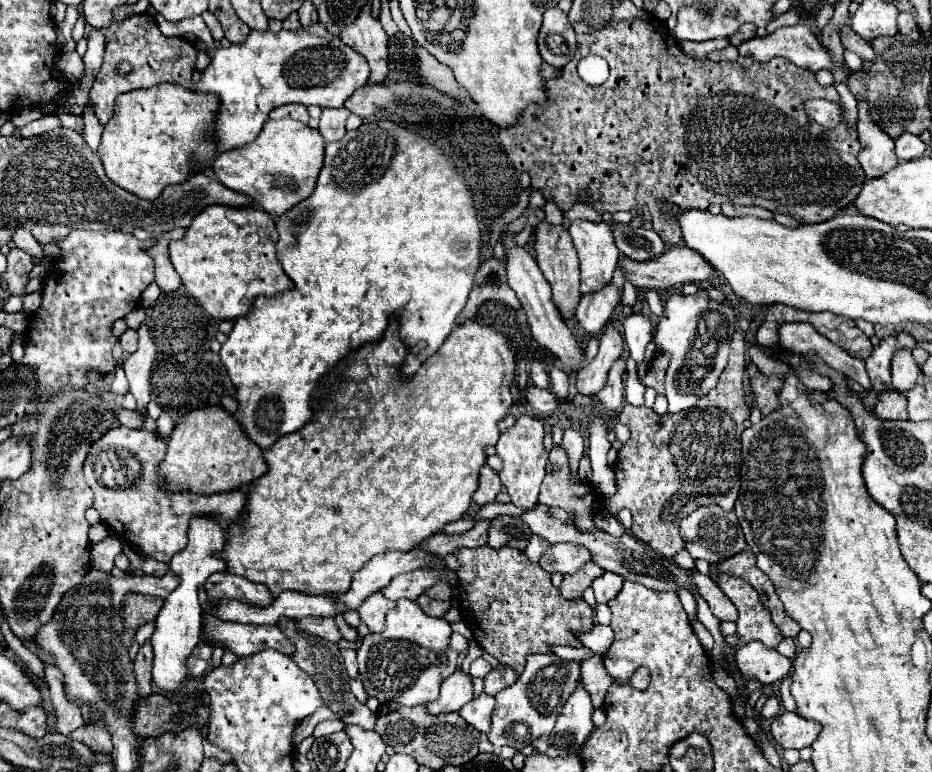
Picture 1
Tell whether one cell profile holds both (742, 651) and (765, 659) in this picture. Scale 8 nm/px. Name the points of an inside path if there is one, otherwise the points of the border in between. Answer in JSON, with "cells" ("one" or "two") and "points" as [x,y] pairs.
{"cells":"one","points":[[754,656]]}

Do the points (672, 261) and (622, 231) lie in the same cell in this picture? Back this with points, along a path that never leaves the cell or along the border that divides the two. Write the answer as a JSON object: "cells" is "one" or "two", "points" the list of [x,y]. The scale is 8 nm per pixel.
{"cells":"two","points":[[625,257],[639,262],[651,261],[653,260],[653,258],[659,258],[661,254],[666,253],[667,246]]}

